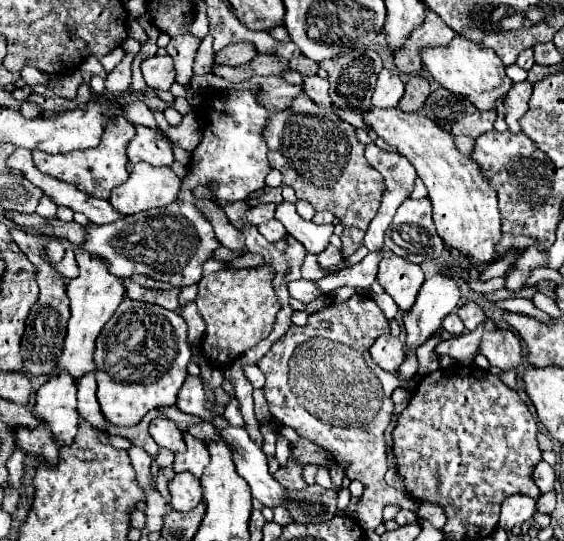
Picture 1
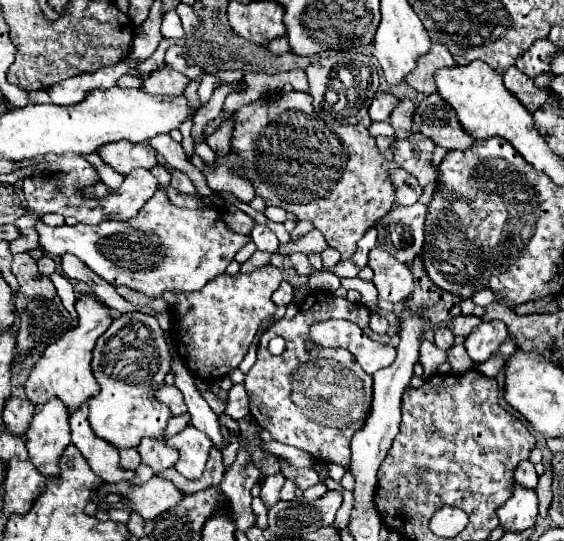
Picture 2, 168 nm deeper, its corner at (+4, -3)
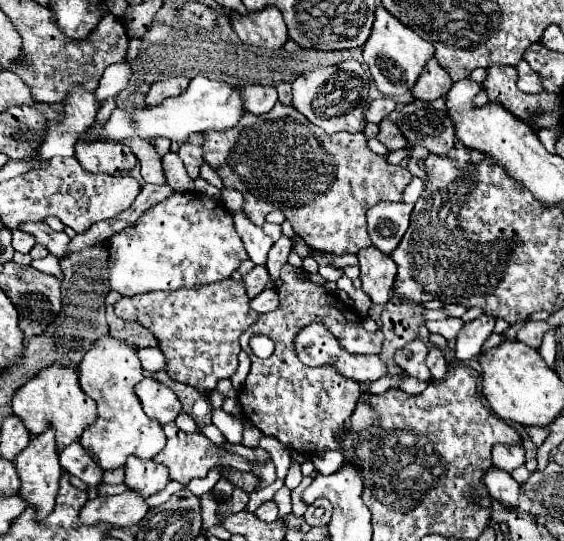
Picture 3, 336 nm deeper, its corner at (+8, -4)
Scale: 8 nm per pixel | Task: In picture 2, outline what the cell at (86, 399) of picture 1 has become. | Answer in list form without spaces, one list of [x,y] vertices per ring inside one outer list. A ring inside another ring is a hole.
[[[88,406],[80,408],[76,414],[70,416],[70,430],[72,430],[72,444],[84,454],[94,474],[102,476],[106,484],[118,484],[120,479],[132,480],[133,470],[122,470],[118,464],[118,452],[110,444],[104,444],[100,438],[92,436],[92,428],[88,424]]]

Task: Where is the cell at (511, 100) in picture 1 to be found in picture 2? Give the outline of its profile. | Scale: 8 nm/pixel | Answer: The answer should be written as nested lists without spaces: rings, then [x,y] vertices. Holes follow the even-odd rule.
[[[516,66],[512,68],[506,68],[504,74],[504,86],[522,102],[522,106],[528,110],[528,112],[536,112],[538,108],[542,108],[544,104],[548,104],[548,92],[546,90],[540,90],[534,86],[534,80],[524,76],[524,72],[520,72]]]

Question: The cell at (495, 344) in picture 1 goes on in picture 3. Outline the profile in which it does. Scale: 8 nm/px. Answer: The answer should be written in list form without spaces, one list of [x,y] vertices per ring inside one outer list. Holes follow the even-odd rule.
[[[482,315],[480,319],[474,319],[466,323],[456,339],[456,359],[468,361],[474,359],[480,353],[480,347],[494,331],[494,317]]]

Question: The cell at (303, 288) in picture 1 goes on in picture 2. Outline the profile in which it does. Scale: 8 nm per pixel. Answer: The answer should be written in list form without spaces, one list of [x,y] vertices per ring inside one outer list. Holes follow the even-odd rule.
[[[284,280],[276,290],[274,290],[274,294],[272,294],[272,302],[276,304],[276,306],[288,306],[290,302],[292,302],[292,286]]]

